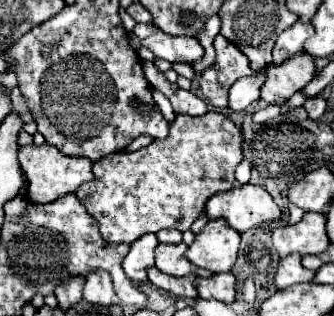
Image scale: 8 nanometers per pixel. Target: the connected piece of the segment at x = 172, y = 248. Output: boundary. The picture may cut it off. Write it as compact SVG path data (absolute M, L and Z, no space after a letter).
M158 244L156 246L156 266L164 274L170 274L170 276L184 276L184 272L204 276L204 278L212 276L208 270L202 270L194 266L192 262L188 262L184 252L186 252L186 244Z

